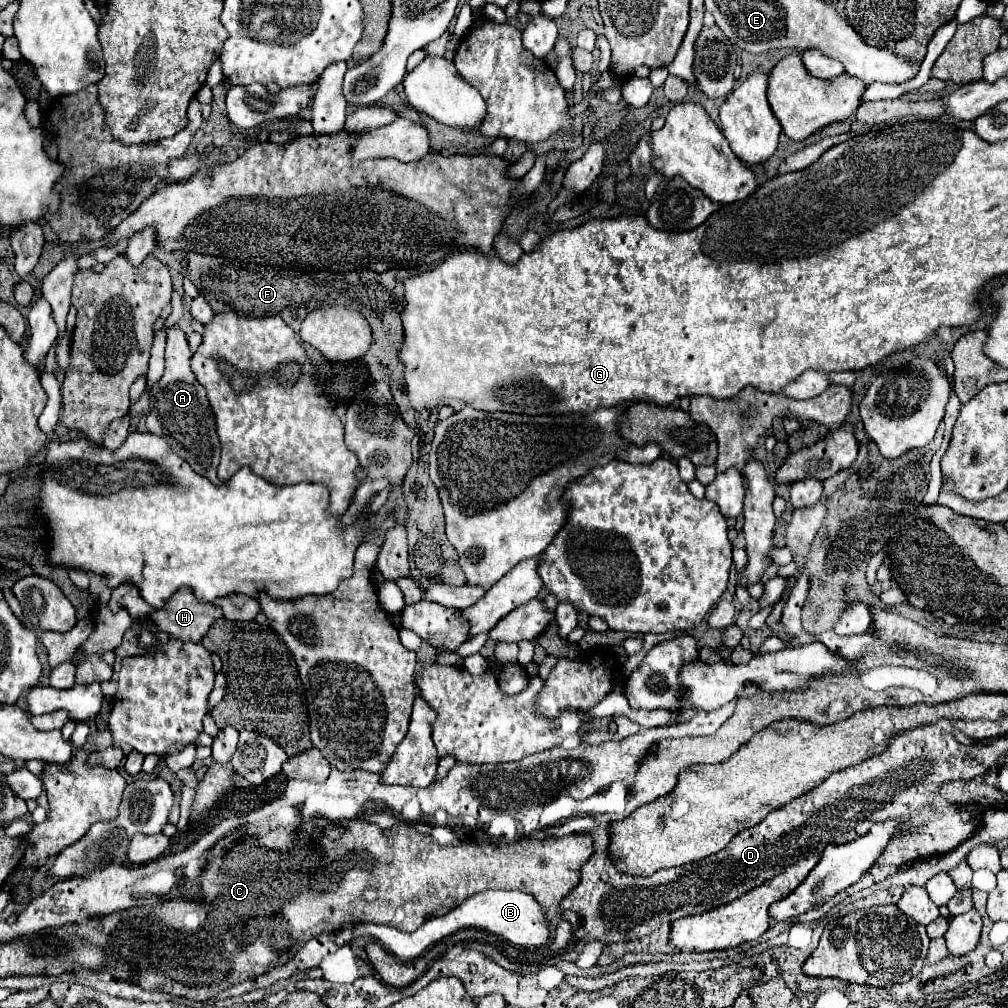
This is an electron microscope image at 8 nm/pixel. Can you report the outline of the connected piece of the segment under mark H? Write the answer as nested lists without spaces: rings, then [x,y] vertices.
[[[189,588],[177,590],[163,608],[151,612],[151,620],[159,630],[165,630],[173,638],[181,638],[183,642],[201,642],[209,626],[221,616],[219,606],[199,602]]]

